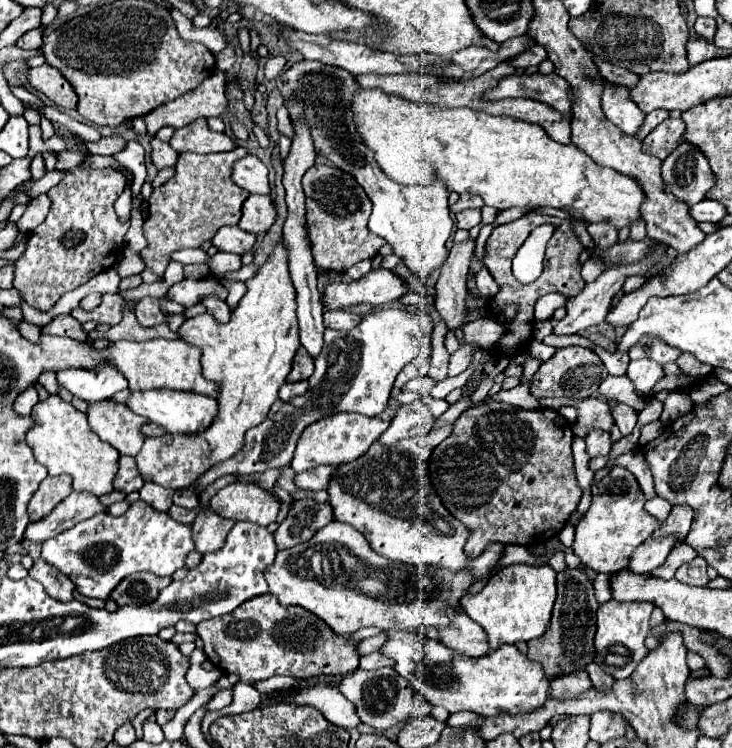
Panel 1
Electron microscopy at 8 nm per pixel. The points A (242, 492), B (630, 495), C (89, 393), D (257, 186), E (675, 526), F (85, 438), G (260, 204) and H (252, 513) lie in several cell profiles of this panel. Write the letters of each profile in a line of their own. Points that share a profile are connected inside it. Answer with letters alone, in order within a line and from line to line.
A H
B
C
D
E
F
G

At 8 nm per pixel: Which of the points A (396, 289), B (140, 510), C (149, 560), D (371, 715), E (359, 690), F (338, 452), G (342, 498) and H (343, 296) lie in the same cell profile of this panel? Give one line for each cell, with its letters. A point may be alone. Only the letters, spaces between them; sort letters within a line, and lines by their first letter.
A H
B C
D E
F
G

